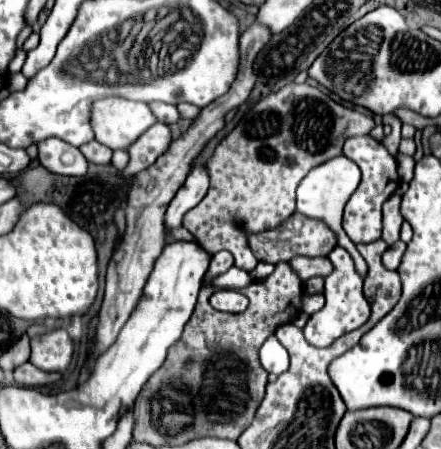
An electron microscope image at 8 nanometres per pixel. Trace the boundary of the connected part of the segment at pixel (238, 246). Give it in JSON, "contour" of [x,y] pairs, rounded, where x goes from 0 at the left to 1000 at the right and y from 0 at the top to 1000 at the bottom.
{"contour":[[[701,185],[646,189],[637,203],[615,207],[601,220],[592,220],[587,229],[578,229],[569,238],[569,247],[542,269],[542,278],[492,323],[483,350],[469,359],[469,376],[478,385],[478,416],[474,416],[469,434],[460,439],[460,448],[447,461],[438,461],[433,470],[424,470],[424,479],[415,483],[415,506],[429,510],[433,523],[474,563],[488,563],[460,635],[478,639],[488,617],[497,617],[515,599],[524,599],[528,572],[533,572],[533,595],[542,595],[551,604],[574,604],[587,581],[578,577],[574,559],[565,555],[560,528],[569,519],[624,510],[651,483],[660,483],[669,474],[669,421],[673,421],[678,403],[710,372],[773,345],[773,327],[787,305],[832,301],[846,283],[850,283],[850,269],[841,256],[810,247],[810,243],[787,243],[787,238],[760,229],[723,194],[710,194]]]}

